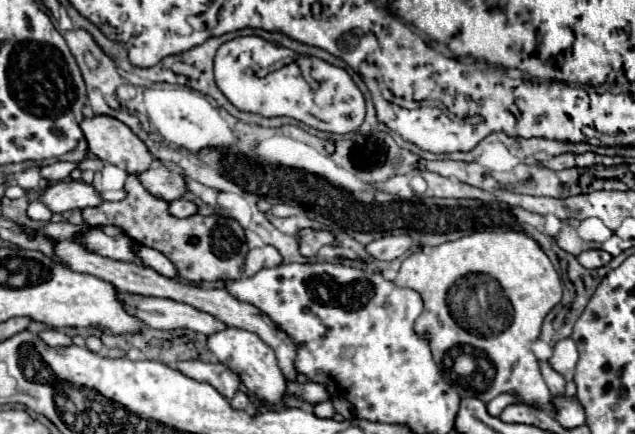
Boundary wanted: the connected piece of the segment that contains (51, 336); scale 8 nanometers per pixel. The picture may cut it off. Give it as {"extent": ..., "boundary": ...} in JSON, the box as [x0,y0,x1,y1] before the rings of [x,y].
{"extent":[40,330,72,346],"boundary":[[[44,330],[40,332],[40,338],[48,344],[48,346],[72,346],[72,338],[66,336],[60,330]]]}

